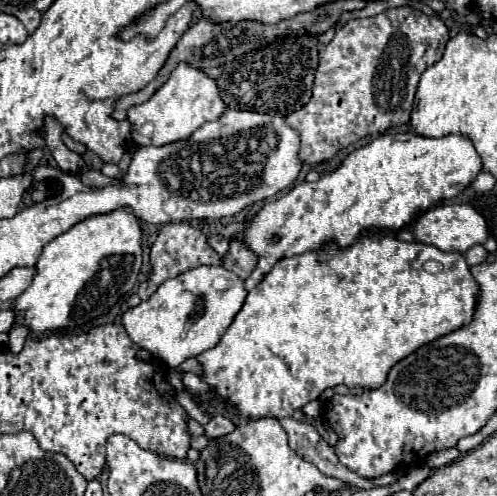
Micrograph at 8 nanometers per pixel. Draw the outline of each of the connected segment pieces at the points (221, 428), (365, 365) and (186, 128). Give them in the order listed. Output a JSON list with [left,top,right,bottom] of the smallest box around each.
[[205,415,235,439],[197,235,479,419],[127,63,227,147]]

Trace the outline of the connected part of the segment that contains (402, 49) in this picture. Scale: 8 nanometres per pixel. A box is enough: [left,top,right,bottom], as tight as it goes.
[287,7,449,165]

